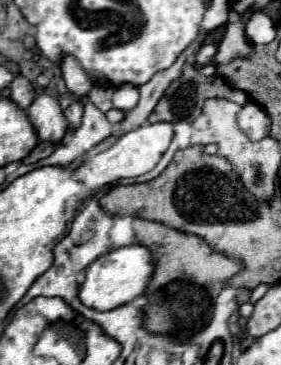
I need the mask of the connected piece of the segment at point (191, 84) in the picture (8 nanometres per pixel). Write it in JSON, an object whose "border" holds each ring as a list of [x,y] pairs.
{"border":[[[185,64],[183,66],[183,74],[171,82],[171,86],[167,88],[165,96],[159,100],[159,104],[155,106],[153,114],[149,116],[149,122],[193,122],[199,114],[201,114],[201,108],[203,108],[203,102],[207,98],[227,98],[231,102],[237,102],[237,104],[247,104],[249,98],[245,92],[233,88],[231,84],[227,84],[227,80],[223,76],[211,76],[211,78],[205,78],[203,74],[199,74],[199,70],[193,66],[193,64]]]}

